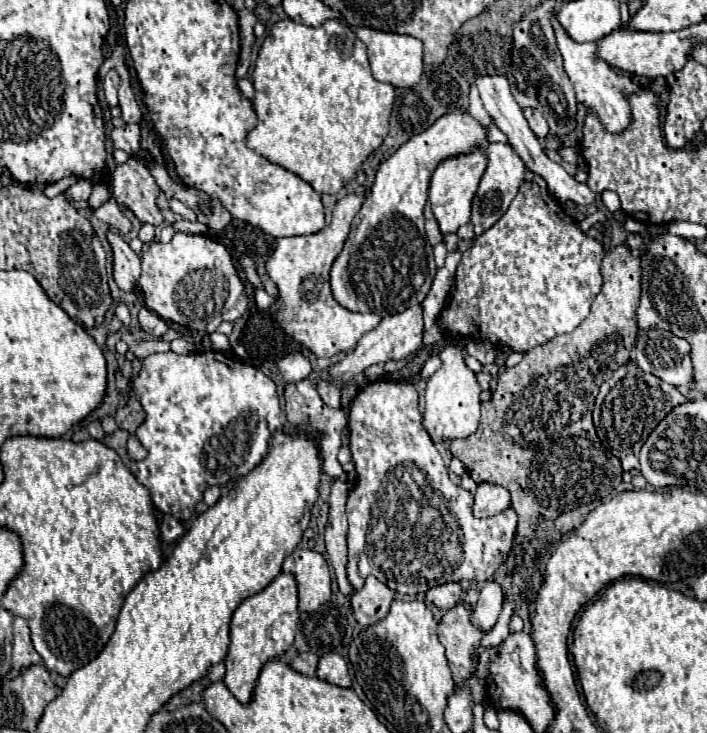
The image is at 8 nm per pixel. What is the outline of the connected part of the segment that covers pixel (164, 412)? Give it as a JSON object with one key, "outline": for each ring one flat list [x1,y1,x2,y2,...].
{"outline":[[172,351,152,353,142,361,142,369,132,381,132,387,140,393,140,401,146,411,146,421,136,429,134,435,140,439,148,455,142,461,132,461,128,457,128,431,116,431,112,437,104,437,104,443,114,449,122,457,124,465,134,473,134,477,150,489,154,507,160,513,170,513,180,521,192,517,196,503,202,501,202,489,224,485,230,479,238,479,254,469,268,453,268,441,272,433,282,429,286,421,274,381,260,369,232,361,230,357,216,351,190,355,176,355]]}

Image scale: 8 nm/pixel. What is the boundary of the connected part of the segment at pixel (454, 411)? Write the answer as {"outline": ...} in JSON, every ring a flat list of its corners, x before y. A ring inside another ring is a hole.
{"outline":[[448,345,442,349,440,359,442,367,428,379,426,385,426,407,422,415,422,427,434,443,470,437,478,429,480,419,480,385,476,375,464,365,464,351,456,345]]}

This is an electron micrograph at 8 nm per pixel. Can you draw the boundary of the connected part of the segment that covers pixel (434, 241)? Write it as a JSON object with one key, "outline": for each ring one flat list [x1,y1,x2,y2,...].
{"outline":[[426,205,426,209,424,209,424,217,426,217,426,237,428,237,430,245,436,247,438,243,442,243,442,233,440,233,438,221,436,221,430,205]]}

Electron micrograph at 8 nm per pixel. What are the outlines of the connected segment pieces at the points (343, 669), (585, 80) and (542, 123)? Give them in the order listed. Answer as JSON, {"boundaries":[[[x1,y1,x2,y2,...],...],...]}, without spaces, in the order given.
{"boundaries":[[[326,653,320,663,318,663,318,677,322,681,328,681,332,685,338,687,350,687,350,675,348,675,348,665,344,661,344,657,340,657,338,653]],[[556,11,552,13,550,23,552,23,552,29,554,29,554,33,556,33,556,43,558,43,558,49,560,49,560,53,562,53,562,59,564,59,564,69,566,69,566,73,568,73,568,77,570,77,574,89,576,89,576,99,578,99,582,105,592,107,592,109,598,113,602,125,604,125,608,131,620,133,622,129,626,129,626,125,630,123,630,105,628,105,628,101,626,101,624,95,626,95,626,93,634,93,634,91,638,91,640,87,634,85,628,77,622,77,622,75,614,73,612,67,598,57,598,47,596,47,596,45,574,41,574,39,564,31,564,27,560,25,560,21,558,21,558,17,556,17]],[[524,109,524,117,526,117,526,121,528,121,528,125,530,125,530,129,534,131,534,135,536,137,546,137,548,135,548,123,546,123,546,119,544,119,544,115,540,113,540,109]]]}

